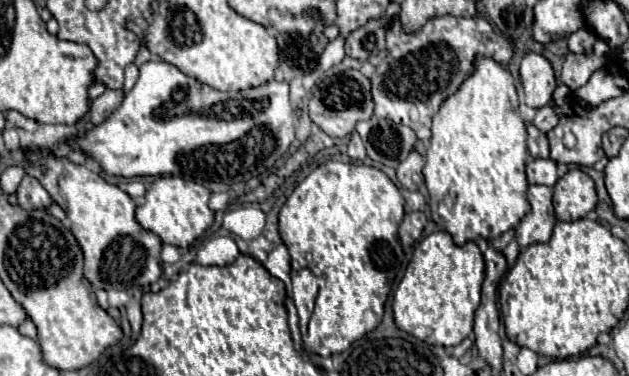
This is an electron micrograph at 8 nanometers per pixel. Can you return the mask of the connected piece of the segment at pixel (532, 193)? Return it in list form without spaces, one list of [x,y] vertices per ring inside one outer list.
[[[531,184],[527,190],[527,200],[531,204],[531,212],[517,226],[517,242],[521,246],[547,242],[551,238],[551,230],[557,222],[553,204],[551,204],[553,188]]]

